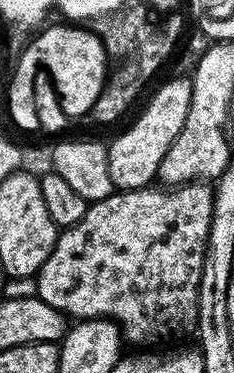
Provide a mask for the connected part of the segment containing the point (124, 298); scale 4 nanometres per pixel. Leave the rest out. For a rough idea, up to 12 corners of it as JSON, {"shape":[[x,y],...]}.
{"shape":[[112,191],[33,281],[128,346],[190,338],[215,194]]}

